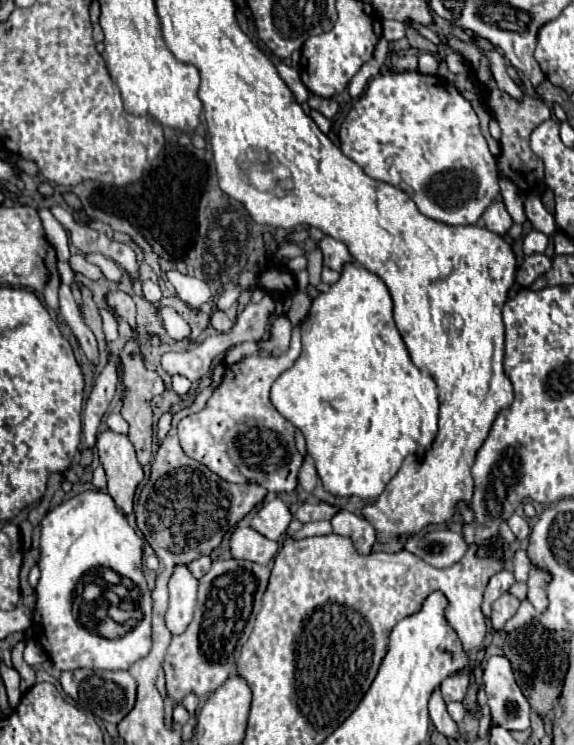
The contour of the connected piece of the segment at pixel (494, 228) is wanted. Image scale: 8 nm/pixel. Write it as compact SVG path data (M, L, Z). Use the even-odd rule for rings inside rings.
M494 202L494 204L484 212L482 220L484 220L484 226L486 226L490 232L498 234L498 236L504 236L504 234L510 230L510 226L512 226L512 218L510 218L510 214L506 212L506 208L504 208L502 202Z

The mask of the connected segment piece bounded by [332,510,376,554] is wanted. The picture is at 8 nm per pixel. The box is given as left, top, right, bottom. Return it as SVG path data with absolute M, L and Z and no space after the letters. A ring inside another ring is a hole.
M340 510L332 518L332 526L336 534L350 536L360 554L368 554L372 550L372 544L376 542L374 526L366 518L360 518L348 510Z

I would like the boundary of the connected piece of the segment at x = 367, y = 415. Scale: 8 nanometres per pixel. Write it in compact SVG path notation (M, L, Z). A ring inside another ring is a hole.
M350 262L344 266L342 270L342 276L340 280L330 288L330 292L326 294L320 294L314 302L312 302L312 308L310 308L310 314L308 318L304 320L302 324L302 354L300 358L296 360L296 364L286 370L284 374L278 376L278 380L272 384L272 390L270 390L270 402L274 404L274 408L286 418L290 420L306 438L306 452L308 456L314 460L314 466L316 466L316 472L324 484L324 490L328 490L330 494L334 496L358 496L360 500L376 500L386 484L396 476L396 472L400 470L402 462L406 460L406 456L410 454L416 454L418 458L424 458L428 452L430 452L430 446L436 438L436 432L438 432L438 392L436 392L436 382L422 374L414 362L410 360L410 354L408 354L408 348L394 324L394 318L392 318L392 298L390 298L390 292L386 288L386 284L372 272L368 272L366 268L362 268L360 264L356 262Z

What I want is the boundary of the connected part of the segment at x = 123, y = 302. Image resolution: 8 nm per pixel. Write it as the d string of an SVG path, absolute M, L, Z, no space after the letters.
M120 290L108 292L106 304L116 316L120 316L124 320L136 320L136 304L134 304L132 296L128 296L126 292L120 292Z

